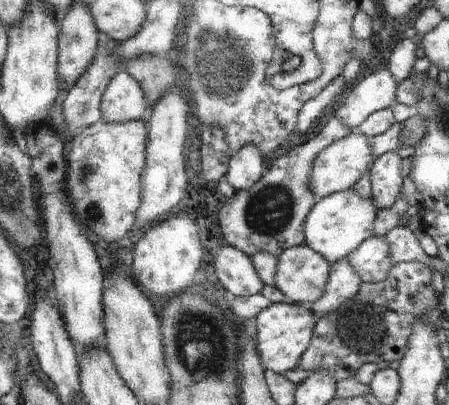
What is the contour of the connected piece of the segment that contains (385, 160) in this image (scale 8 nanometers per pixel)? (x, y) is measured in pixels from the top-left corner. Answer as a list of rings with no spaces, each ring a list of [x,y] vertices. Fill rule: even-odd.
[[[396,150],[385,152],[370,169],[371,201],[377,209],[389,209],[397,203],[403,187],[401,157]]]

